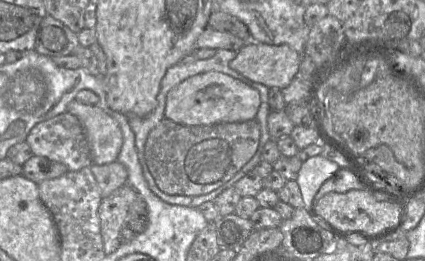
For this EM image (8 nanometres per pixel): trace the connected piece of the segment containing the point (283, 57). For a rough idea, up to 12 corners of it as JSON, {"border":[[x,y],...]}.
{"border":[[248,41],[230,67],[269,89],[286,88],[301,55]]}

